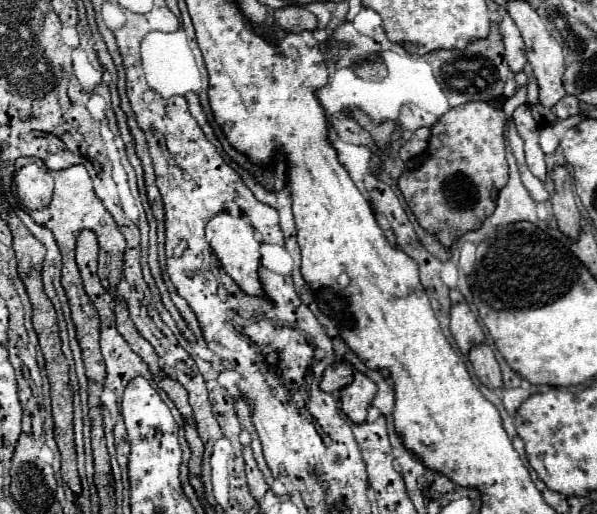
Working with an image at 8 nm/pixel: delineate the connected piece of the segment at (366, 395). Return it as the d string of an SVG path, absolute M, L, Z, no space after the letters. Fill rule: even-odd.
M355 373L355 379L351 385L347 385L339 397L341 397L341 411L353 421L353 423L365 423L367 409L371 407L373 397L377 395L377 385L365 377L363 373Z

